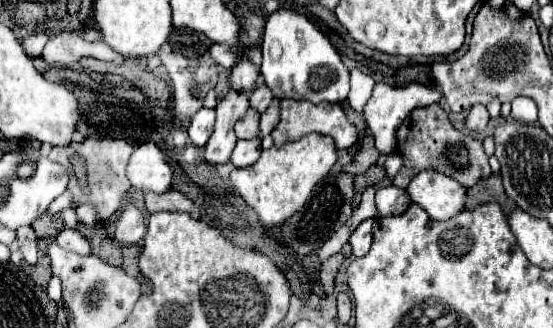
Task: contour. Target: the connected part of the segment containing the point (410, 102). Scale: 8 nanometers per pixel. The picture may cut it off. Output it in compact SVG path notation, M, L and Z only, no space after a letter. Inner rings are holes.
M376 83L374 91L372 91L372 97L366 103L366 107L364 107L364 119L366 119L366 125L368 125L368 129L372 131L372 135L376 139L376 149L380 153L392 153L396 149L396 141L398 141L396 133L398 133L398 127L402 125L402 121L416 107L432 105L440 97L442 97L442 93L438 89L432 89L432 87L426 87L426 85L418 85L418 83L412 83L412 85L402 87L402 89L400 87L390 87L388 83Z

